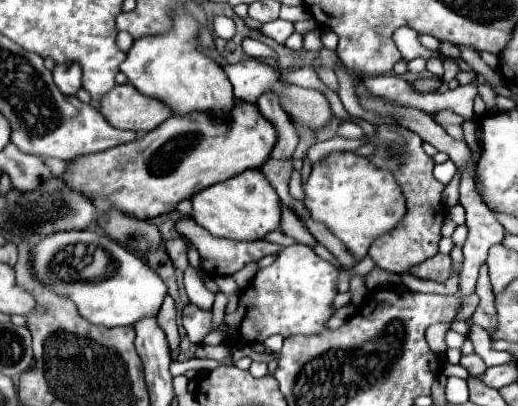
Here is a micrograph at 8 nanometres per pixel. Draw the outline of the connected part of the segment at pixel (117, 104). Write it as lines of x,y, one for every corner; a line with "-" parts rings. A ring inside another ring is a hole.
131,84
115,86
99,100
99,112
115,128
149,132
173,112
159,100
139,94

